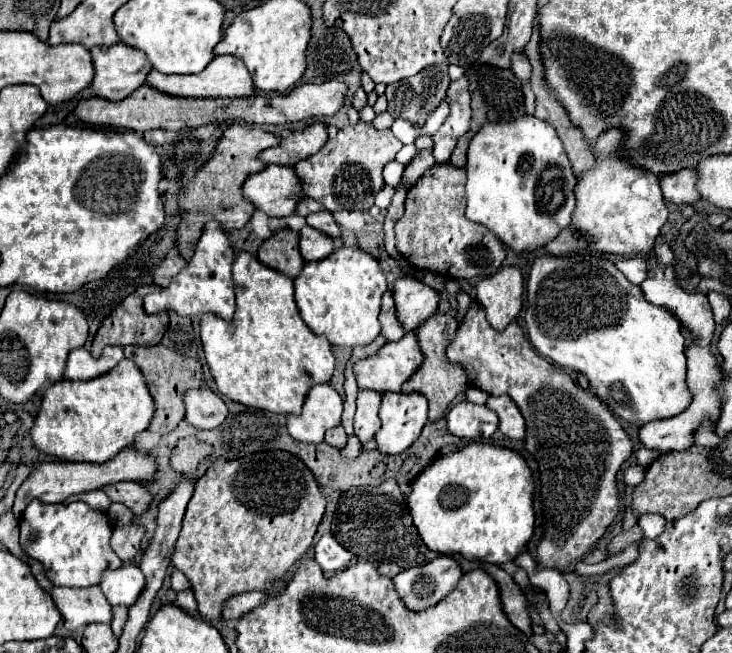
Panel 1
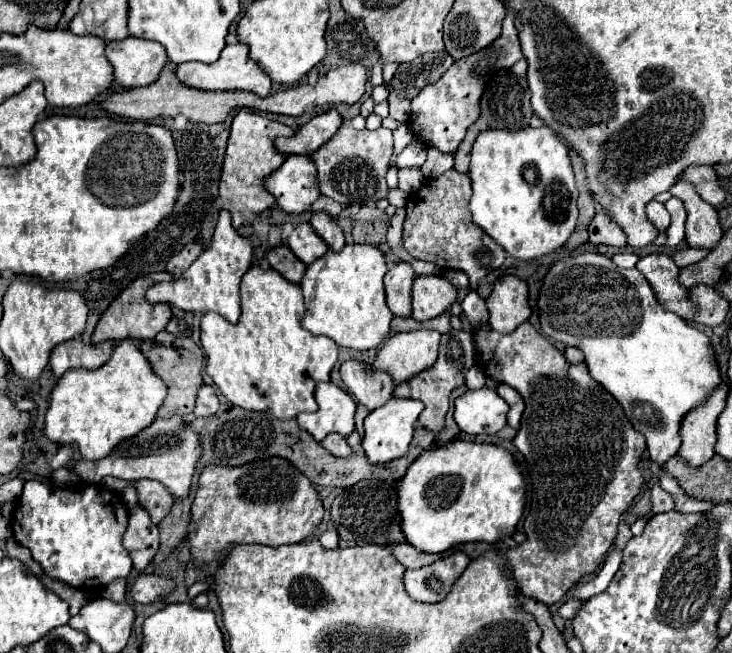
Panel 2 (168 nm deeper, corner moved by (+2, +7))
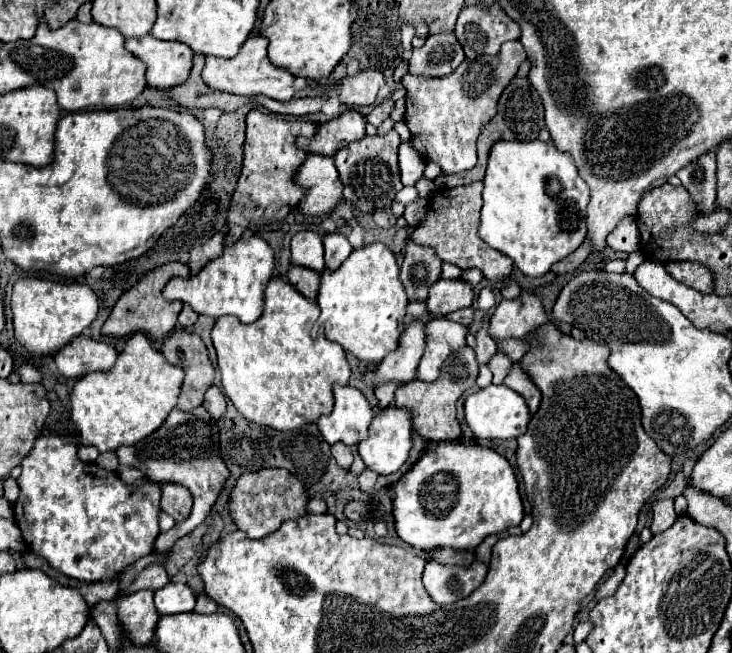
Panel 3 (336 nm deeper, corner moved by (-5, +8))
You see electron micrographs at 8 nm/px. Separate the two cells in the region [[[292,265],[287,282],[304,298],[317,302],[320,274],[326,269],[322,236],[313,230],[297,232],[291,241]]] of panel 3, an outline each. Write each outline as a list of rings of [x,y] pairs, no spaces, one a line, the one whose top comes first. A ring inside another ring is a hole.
[[[313,230],[297,232],[291,241],[292,265],[303,266],[321,274],[325,266],[325,251],[322,236]]]
[[[291,265],[287,273],[287,282],[294,286],[304,298],[317,302],[320,274],[303,266]]]

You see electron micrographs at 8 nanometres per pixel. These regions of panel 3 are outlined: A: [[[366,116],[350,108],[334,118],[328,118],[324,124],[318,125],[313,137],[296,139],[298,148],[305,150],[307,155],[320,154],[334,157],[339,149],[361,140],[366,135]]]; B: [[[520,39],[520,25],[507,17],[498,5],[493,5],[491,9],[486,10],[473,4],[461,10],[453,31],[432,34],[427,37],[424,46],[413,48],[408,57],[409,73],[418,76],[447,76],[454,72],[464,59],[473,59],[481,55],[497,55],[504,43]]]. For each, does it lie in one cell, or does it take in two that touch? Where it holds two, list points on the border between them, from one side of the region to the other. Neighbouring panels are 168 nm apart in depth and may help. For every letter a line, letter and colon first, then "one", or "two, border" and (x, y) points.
A: one
B: two, border (452, 31), (455, 33), (457, 41), (466, 57)

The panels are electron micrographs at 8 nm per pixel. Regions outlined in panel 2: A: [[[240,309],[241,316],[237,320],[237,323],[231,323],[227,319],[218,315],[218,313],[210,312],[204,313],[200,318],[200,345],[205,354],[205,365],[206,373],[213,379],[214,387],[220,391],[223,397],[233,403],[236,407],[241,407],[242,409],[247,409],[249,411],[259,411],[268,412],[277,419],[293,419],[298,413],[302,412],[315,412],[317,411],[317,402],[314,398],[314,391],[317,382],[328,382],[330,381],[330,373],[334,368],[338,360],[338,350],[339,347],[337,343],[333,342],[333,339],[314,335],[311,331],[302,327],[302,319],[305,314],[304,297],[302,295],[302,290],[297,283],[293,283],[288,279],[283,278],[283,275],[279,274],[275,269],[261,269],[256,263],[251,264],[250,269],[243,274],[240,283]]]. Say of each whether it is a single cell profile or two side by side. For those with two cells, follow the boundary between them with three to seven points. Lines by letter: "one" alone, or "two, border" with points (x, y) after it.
A: one

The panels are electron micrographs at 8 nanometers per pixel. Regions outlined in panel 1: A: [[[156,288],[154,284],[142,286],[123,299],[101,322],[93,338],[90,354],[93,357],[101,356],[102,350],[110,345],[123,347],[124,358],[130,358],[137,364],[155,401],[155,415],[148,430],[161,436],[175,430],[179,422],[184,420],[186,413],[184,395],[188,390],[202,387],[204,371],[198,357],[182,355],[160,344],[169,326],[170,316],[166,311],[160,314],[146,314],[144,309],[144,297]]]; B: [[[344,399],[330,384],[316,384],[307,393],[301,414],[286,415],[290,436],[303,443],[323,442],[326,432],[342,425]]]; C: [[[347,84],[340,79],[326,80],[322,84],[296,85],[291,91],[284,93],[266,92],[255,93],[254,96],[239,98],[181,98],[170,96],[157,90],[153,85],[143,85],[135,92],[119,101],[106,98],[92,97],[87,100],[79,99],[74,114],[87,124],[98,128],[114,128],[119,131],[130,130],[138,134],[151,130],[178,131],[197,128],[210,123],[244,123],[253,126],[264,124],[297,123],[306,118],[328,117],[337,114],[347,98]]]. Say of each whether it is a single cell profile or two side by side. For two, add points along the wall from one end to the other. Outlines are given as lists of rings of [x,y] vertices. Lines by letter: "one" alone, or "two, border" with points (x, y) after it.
A: two, border (159, 343), (153, 345), (129, 344), (123, 347)
B: one
C: one

